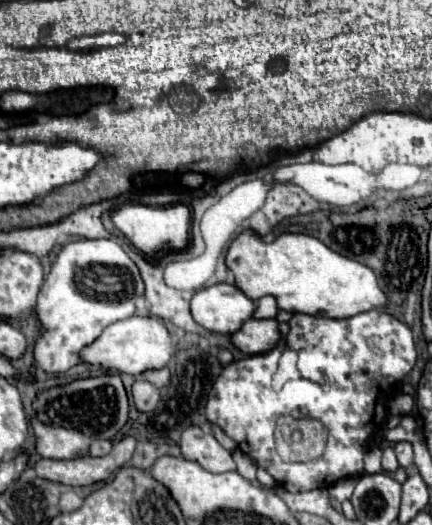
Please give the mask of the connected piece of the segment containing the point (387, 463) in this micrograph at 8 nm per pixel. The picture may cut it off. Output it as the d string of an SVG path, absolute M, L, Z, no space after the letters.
M384 448L384 456L382 456L382 470L384 472L396 472L400 468L396 454L392 448Z

